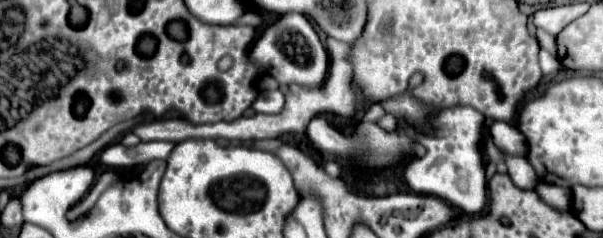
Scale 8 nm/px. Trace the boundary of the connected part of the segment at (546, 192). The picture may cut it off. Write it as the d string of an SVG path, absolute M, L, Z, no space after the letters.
M539 182L535 186L535 192L541 200L545 200L550 206L561 212L571 212L571 188L563 188L557 184L549 184L549 182Z

